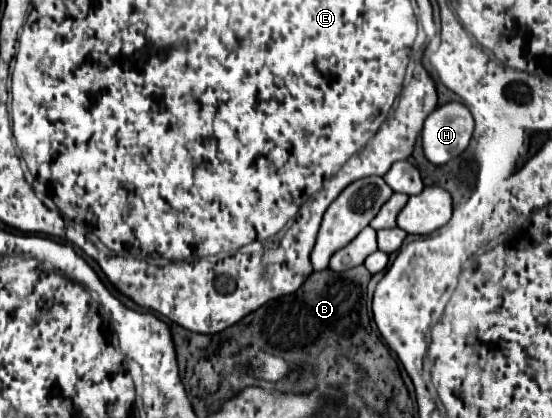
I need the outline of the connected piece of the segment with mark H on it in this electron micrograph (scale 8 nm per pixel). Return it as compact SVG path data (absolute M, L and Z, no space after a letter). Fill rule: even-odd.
M448 102L438 106L424 122L422 148L432 164L446 164L460 156L474 130L474 118L470 110L460 102Z

